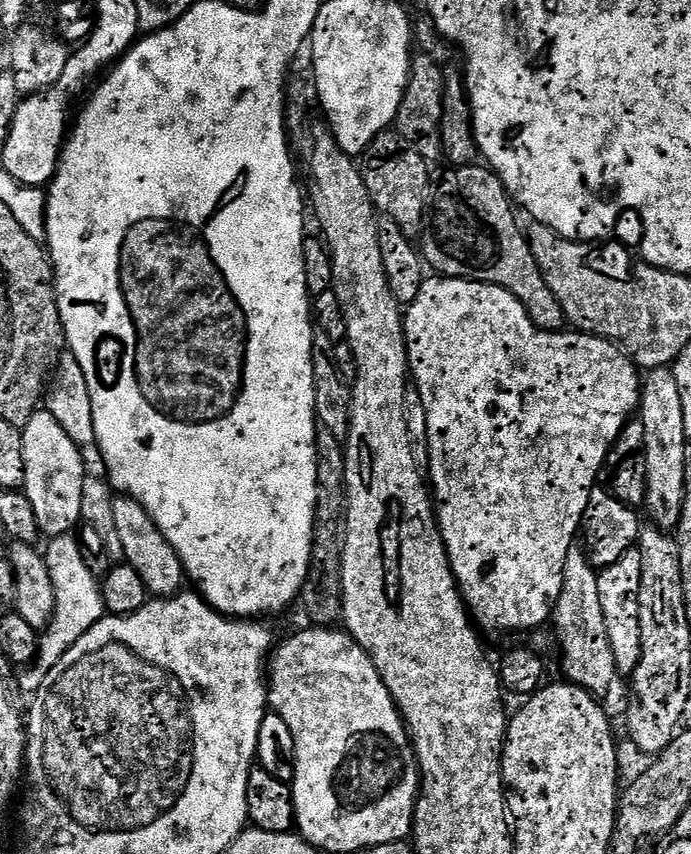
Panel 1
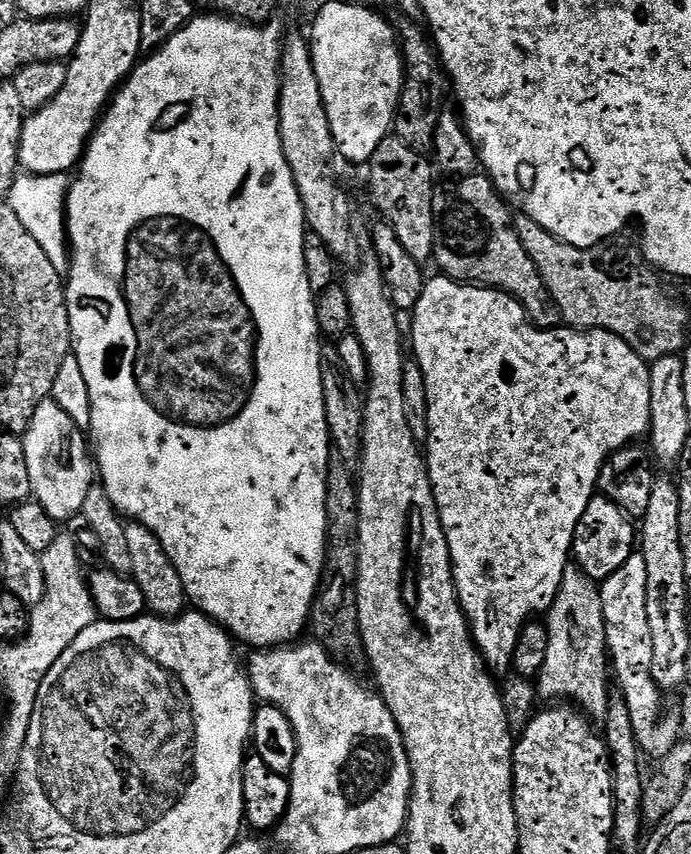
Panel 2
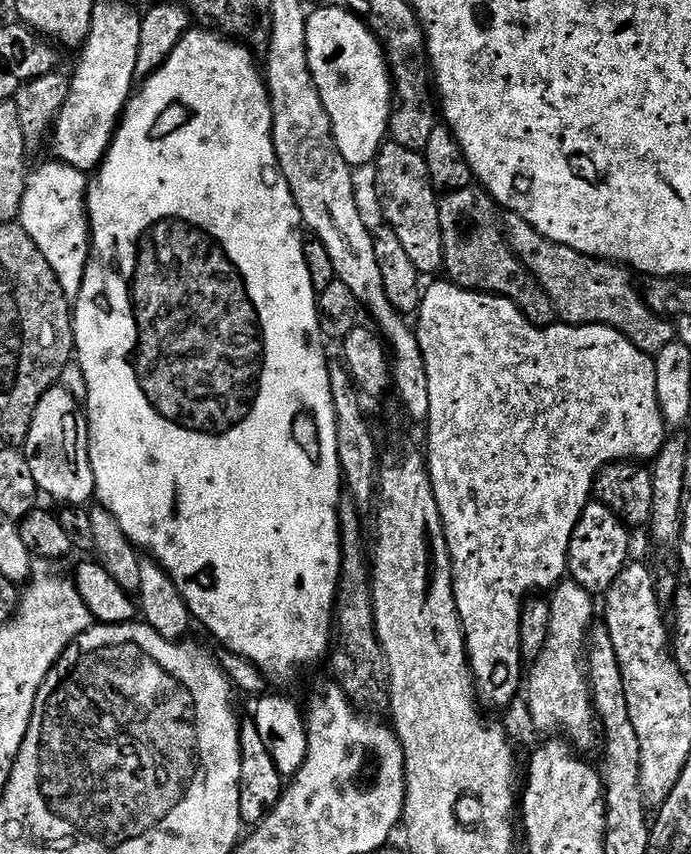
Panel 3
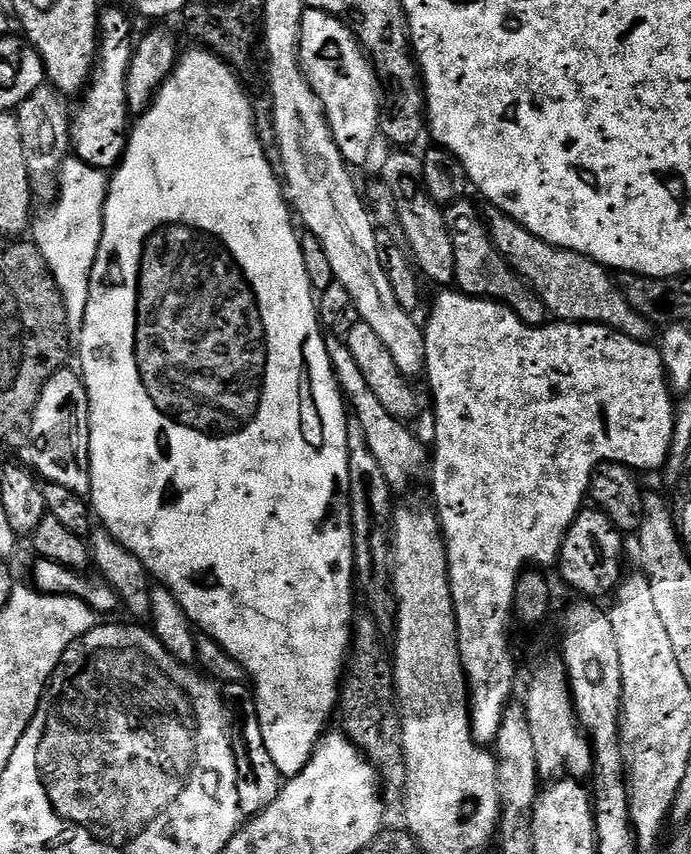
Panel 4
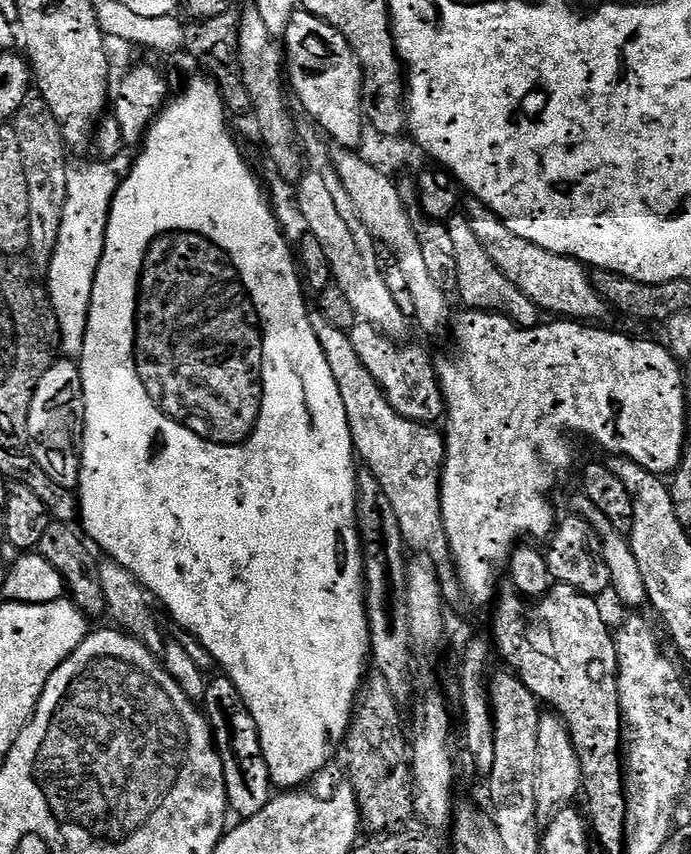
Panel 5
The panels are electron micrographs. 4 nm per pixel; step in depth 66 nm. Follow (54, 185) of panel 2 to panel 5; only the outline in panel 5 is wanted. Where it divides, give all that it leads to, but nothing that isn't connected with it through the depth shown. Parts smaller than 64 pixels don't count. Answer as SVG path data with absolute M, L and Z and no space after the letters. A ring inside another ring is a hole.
M71 159L67 166L67 202L62 216L55 253L46 271L49 296L58 318L61 353L69 359L79 359L84 349L88 329L89 304L108 232L113 198L119 188L120 176L102 160Z

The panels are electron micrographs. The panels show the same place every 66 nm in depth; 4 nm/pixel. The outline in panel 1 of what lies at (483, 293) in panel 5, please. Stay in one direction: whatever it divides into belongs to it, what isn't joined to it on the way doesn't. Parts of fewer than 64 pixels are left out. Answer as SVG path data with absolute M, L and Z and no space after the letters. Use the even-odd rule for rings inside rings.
M469 166L467 168L445 167L445 172L435 173L428 185L428 202L426 205L426 229L422 234L422 259L433 273L453 280L477 280L483 284L493 284L518 298L528 311L534 326L542 332L565 331L564 311L554 298L554 290L546 286L546 278L534 258L528 245L528 237L518 222L519 205L514 203L504 189L499 176L487 166Z

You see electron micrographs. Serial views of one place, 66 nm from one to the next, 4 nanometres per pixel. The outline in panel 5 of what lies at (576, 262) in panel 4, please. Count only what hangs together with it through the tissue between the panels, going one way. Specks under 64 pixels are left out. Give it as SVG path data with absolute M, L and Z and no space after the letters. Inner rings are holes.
M469 199L469 204L463 205L463 215L467 216L468 223L472 225L474 234L478 234L478 242L482 242L486 254L494 261L494 266L530 298L540 308L541 313L553 312L556 318L571 318L576 322L600 322L606 313L606 305L594 290L589 269L580 261L554 254L550 250L542 250L542 246L534 246L534 242L526 242L526 238L518 238L506 222L500 220L482 201Z

